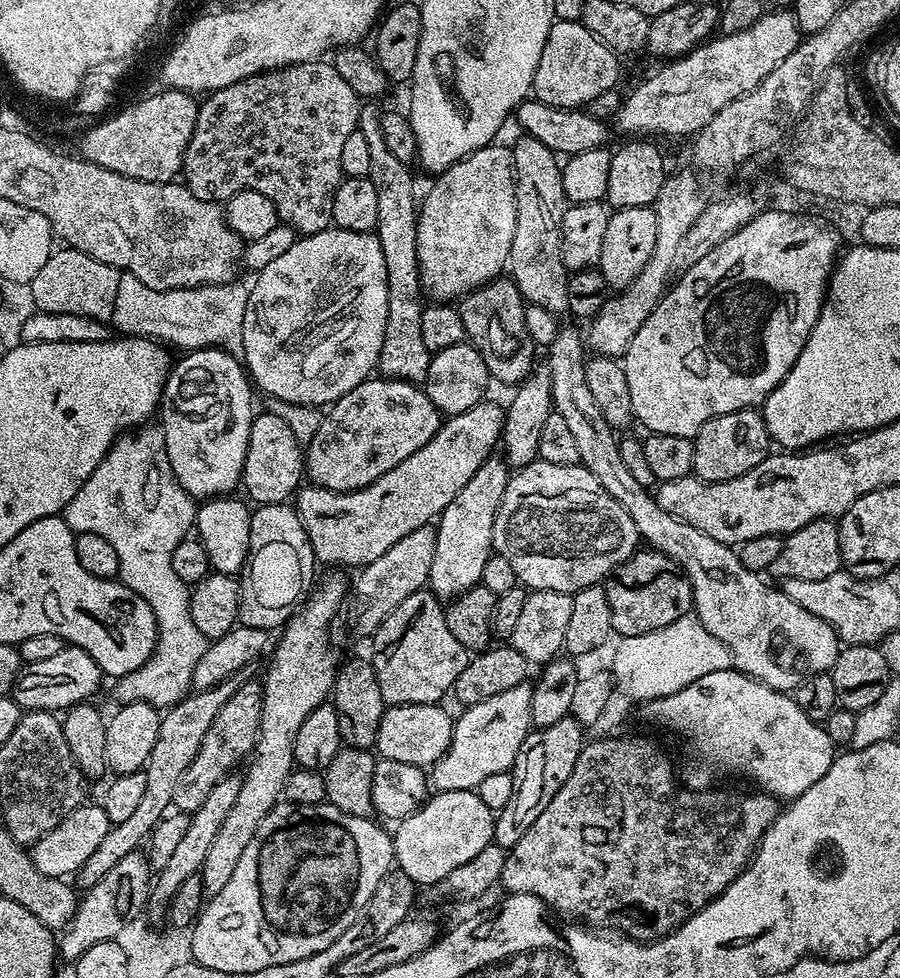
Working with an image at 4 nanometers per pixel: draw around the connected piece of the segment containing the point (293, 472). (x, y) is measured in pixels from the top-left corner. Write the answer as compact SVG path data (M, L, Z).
M264 410L261 416L260 413L253 415L242 481L243 491L248 491L247 499L256 506L291 501L305 476L306 452L298 442L298 438L294 438L290 426L286 426L286 422L282 422L282 418L278 418L278 414L274 414L271 410Z

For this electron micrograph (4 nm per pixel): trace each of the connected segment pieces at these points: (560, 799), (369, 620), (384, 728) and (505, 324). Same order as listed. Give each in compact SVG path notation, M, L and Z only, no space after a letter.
M612 734L607 738L596 738L585 743L583 750L578 754L578 762L574 762L574 774L566 778L562 790L554 794L550 806L534 818L530 830L522 834L521 840L513 848L507 849L505 865L499 883L509 893L525 892L534 894L543 904L548 905L553 913L561 912L572 922L583 922L585 925L601 930L615 930L631 936L641 942L659 940L660 937L679 928L682 922L686 922L698 910L702 910L711 900L718 898L738 874L742 874L751 862L761 838L766 830L780 815L782 808L777 797L769 796L763 790L751 790L752 792L716 792L717 790L697 790L678 783L678 776L672 773L672 764L664 752L656 752L652 740L648 736L620 736Z
M424 525L418 530L396 542L386 550L382 557L359 569L360 576L354 580L354 591L351 593L352 624L356 632L365 638L371 637L378 630L382 621L394 612L399 603L410 595L423 591L428 584L430 565L434 558L436 545L436 529L433 525Z
M394 704L385 707L374 745L375 755L382 760L410 762L410 766L431 769L450 746L453 723L453 713L448 713L440 704Z
M511 278L494 279L459 301L458 311L465 337L482 354L488 375L495 383L497 380L500 384L517 386L537 367L538 346L526 330L525 307L524 295Z

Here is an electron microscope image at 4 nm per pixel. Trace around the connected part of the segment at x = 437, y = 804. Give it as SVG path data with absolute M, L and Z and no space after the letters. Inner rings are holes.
M450 790L449 792L436 792L429 795L424 805L414 814L410 814L404 820L399 821L394 828L394 860L399 871L404 872L417 886L429 886L446 878L452 870L465 865L470 858L481 853L490 843L493 843L492 835L497 817L482 802L475 790Z

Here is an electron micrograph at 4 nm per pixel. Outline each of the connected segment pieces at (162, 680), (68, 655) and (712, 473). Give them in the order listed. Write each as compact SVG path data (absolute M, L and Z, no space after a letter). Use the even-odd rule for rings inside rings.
M141 426L121 434L112 443L106 458L98 462L94 474L86 478L78 494L74 494L74 498L70 498L70 502L64 507L62 515L73 532L98 534L106 538L110 546L114 546L120 559L118 579L128 585L130 590L134 590L134 594L146 598L146 602L154 610L156 651L138 670L115 681L117 701L120 704L141 700L152 704L157 710L167 710L189 695L192 688L192 675L202 658L206 641L202 630L194 626L194 618L190 618L189 585L184 584L182 578L178 578L171 558L178 542L189 539L196 522L197 507L197 501L186 490L182 490L180 483L174 478L174 470L166 454L164 430L159 426Z
M65 646L52 657L27 665L16 679L10 695L21 709L56 714L75 704L91 701L92 695L100 688L100 680L102 681L102 673L98 662L94 662L94 658L86 654L86 650Z
M743 408L734 414L722 414L718 418L710 418L700 427L694 437L693 473L701 480L710 482L726 482L754 470L758 462L762 462L769 454L770 437L764 417L759 411Z

